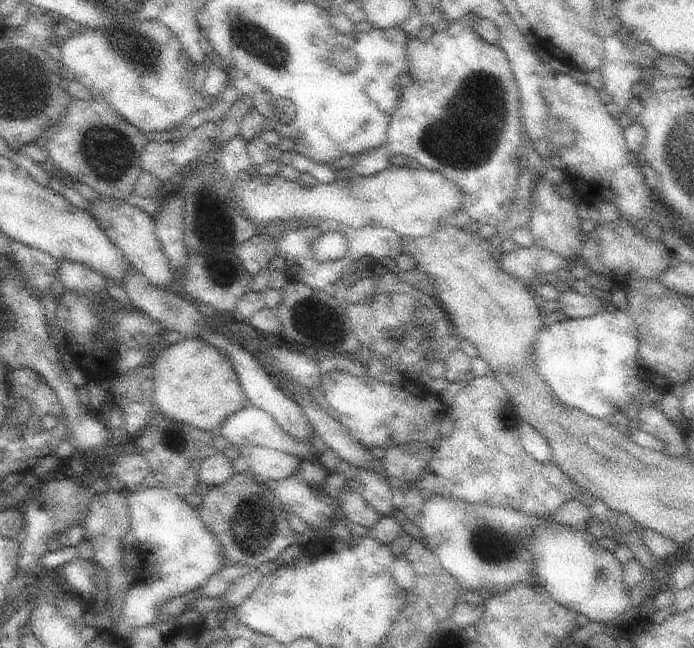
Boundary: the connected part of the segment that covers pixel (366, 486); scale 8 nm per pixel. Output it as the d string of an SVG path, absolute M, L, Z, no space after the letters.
M357 468L357 476L361 478L361 496L365 498L365 502L375 510L379 512L381 516L389 516L393 518L393 488L389 486L389 482L385 478L381 478L379 474L375 472L369 472L365 468Z

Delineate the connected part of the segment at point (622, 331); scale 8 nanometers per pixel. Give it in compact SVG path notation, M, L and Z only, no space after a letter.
M595 290L599 300L605 302L605 310L591 318L555 322L543 326L533 344L533 364L539 376L549 384L553 396L587 416L609 420L611 414L627 412L629 404L641 408L657 406L665 392L657 390L649 380L641 382L641 354L639 354L639 330L629 312L617 310L611 302L611 294Z

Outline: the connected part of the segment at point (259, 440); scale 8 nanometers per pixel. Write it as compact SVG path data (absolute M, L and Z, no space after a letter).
M247 404L233 416L229 416L221 428L217 430L231 448L245 448L245 446L261 446L271 448L277 452L285 452L289 456L297 456L299 460L307 460L311 454L315 456L315 450L311 444L299 442L283 432L279 422L267 414L265 410Z

